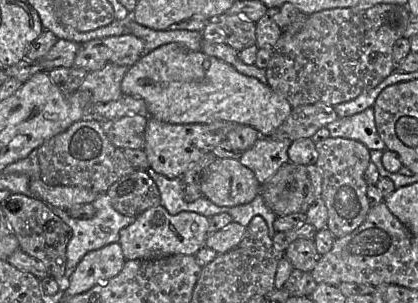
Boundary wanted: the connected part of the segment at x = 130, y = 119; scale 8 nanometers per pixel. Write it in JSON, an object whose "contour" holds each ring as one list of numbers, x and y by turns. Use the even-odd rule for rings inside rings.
{"contour":[[132,115,101,123,110,142,118,148,144,149,148,116]]}

